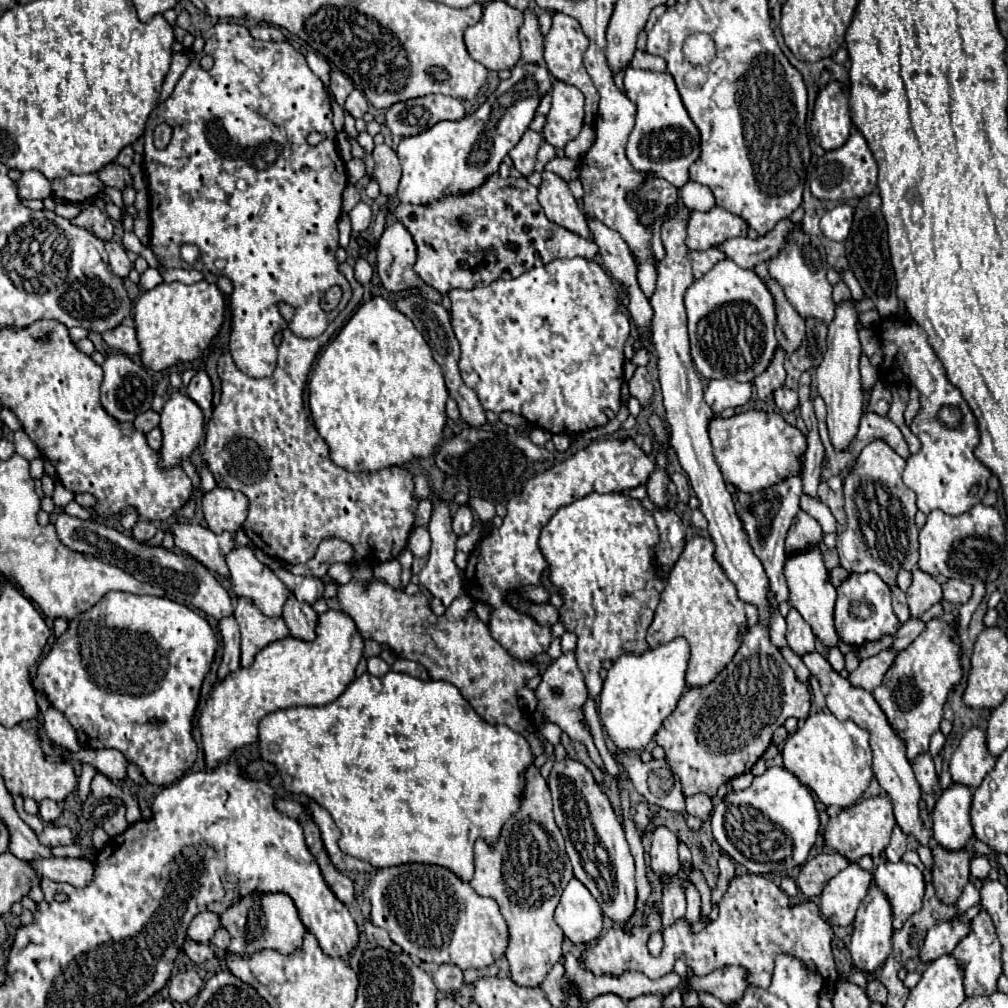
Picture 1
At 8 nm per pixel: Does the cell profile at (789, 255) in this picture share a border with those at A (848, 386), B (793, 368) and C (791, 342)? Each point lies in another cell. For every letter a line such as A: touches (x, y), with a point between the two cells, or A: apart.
A: touches (834, 314)
B: touches (817, 317)
C: touches (783, 292)

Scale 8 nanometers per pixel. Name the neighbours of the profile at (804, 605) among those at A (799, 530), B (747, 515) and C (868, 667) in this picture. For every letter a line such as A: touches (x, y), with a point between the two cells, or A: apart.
A: touches (803, 549)
B: touches (784, 577)
C: apart

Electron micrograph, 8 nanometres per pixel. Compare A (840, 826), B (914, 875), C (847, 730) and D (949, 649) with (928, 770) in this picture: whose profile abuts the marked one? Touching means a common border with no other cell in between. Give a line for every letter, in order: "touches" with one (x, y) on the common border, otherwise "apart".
A: apart
B: apart
C: apart
D: touches (918, 754)

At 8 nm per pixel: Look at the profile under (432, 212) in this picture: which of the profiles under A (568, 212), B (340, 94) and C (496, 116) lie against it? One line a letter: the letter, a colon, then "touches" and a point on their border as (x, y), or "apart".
A: touches (557, 223)
B: apart
C: touches (451, 193)

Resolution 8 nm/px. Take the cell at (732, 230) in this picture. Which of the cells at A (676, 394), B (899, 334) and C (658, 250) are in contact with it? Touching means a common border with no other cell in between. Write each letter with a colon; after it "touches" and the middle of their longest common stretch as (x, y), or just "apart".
A: touches (685, 232)
B: apart
C: apart

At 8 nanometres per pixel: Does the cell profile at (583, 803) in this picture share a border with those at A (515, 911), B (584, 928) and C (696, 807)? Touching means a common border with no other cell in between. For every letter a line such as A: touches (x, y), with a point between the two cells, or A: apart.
A: touches (559, 829)
B: touches (590, 893)
C: apart

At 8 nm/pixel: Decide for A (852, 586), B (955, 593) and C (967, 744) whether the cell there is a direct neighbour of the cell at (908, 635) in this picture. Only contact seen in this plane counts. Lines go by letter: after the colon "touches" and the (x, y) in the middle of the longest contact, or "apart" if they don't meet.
A: touches (897, 629)
B: apart
C: apart

